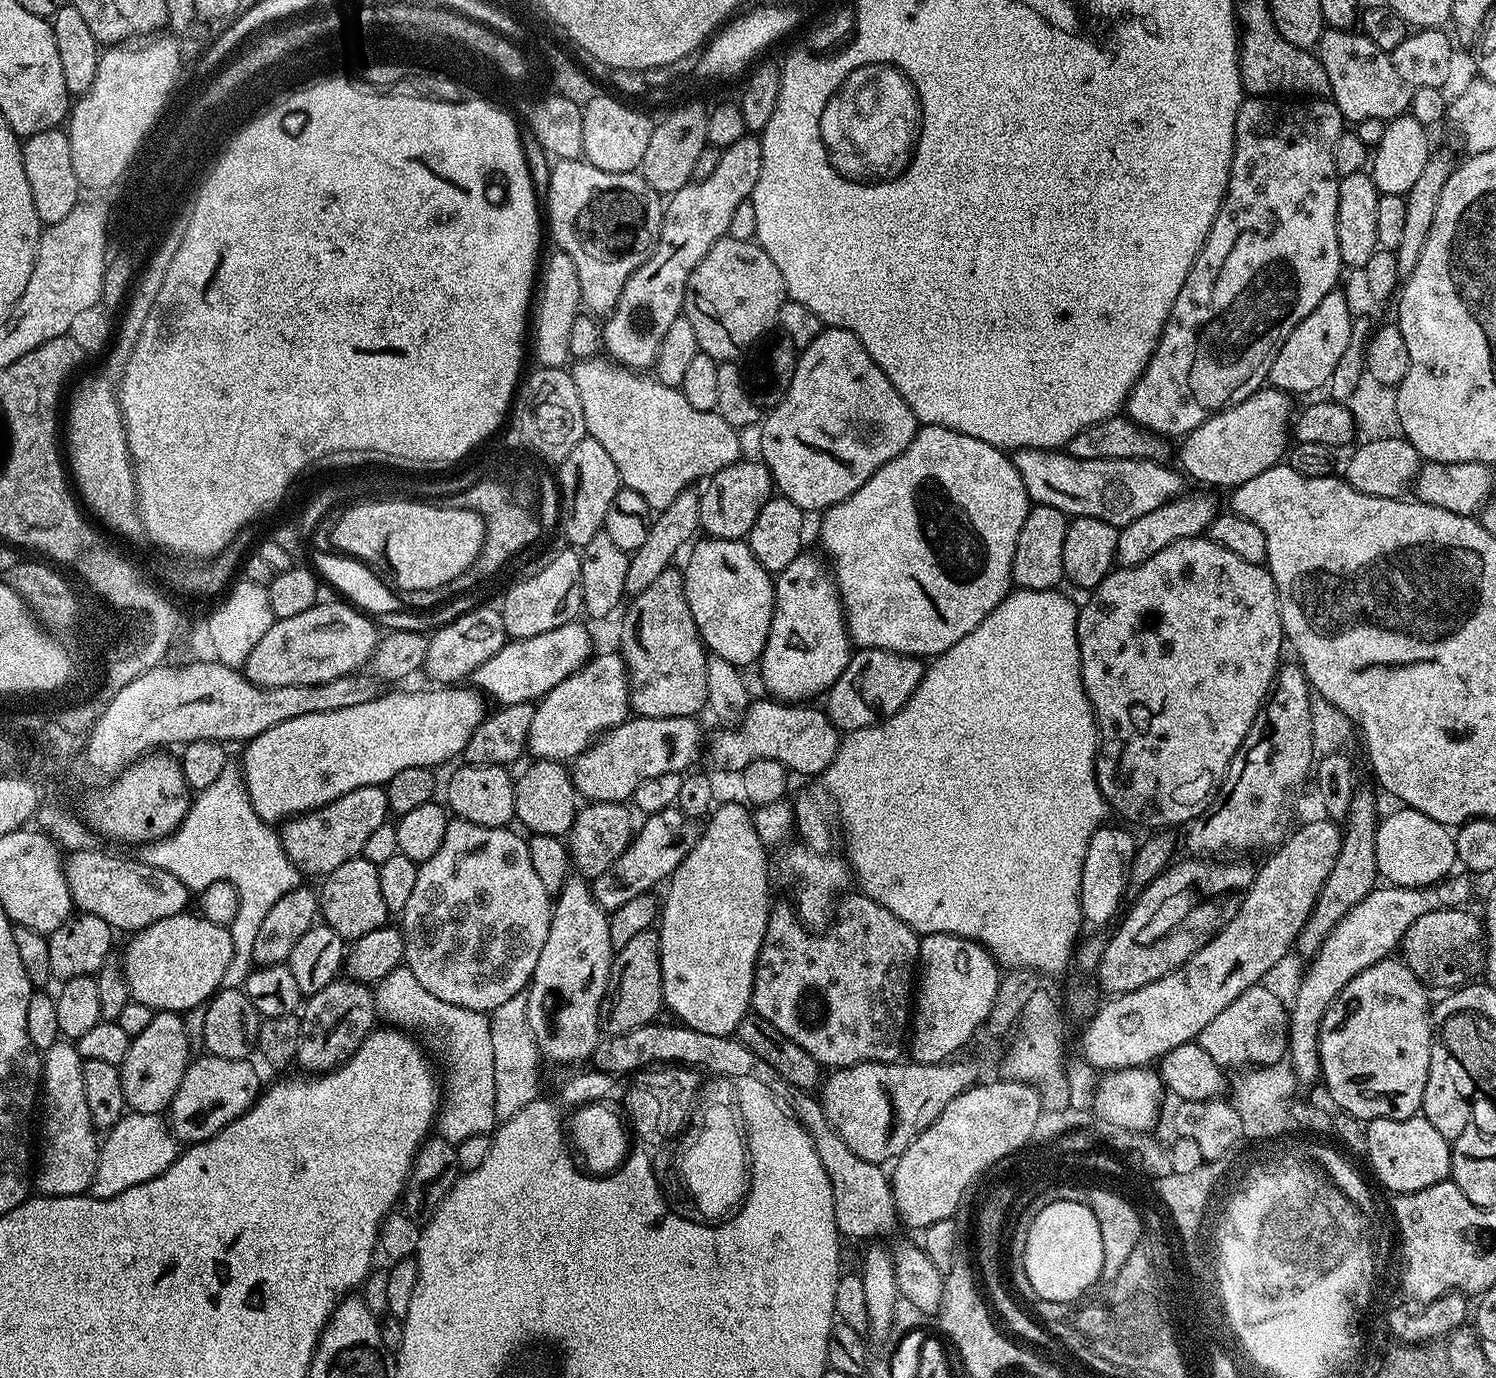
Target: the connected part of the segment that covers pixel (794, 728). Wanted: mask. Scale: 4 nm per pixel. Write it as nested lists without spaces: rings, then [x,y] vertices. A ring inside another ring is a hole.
[[[775,698],[753,699],[748,713],[739,724],[724,726],[720,732],[711,733],[706,744],[706,756],[716,768],[739,774],[750,762],[770,758],[791,773],[804,776],[821,775],[833,761],[840,748],[841,735],[823,709],[810,708],[808,704],[791,704]]]

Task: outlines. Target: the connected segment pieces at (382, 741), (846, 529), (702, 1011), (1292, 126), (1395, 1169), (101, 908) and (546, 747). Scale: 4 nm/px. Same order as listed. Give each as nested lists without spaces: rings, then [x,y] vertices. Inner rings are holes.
[[[432,686],[429,692],[388,692],[377,694],[370,702],[358,702],[358,706],[342,706],[342,710],[326,710],[322,714],[302,714],[302,718],[290,718],[290,722],[278,722],[278,726],[270,726],[266,734],[258,734],[254,739],[247,741],[244,748],[244,764],[242,771],[246,790],[249,791],[250,802],[257,811],[258,818],[271,826],[279,825],[281,822],[293,817],[303,816],[305,812],[314,812],[316,809],[342,798],[342,794],[350,794],[350,790],[358,790],[362,786],[374,786],[375,784],[386,786],[394,774],[401,770],[411,768],[435,769],[436,764],[444,764],[461,755],[470,742],[470,734],[478,730],[478,726],[484,721],[486,715],[485,697],[472,686]]]
[[[926,424],[917,427],[916,436],[886,466],[882,466],[865,484],[850,498],[835,504],[819,517],[820,544],[824,547],[823,555],[830,561],[830,570],[836,581],[836,590],[840,594],[844,606],[845,624],[848,627],[848,637],[857,649],[877,648],[887,652],[897,652],[903,656],[917,658],[935,658],[941,656],[958,638],[966,638],[994,606],[998,606],[1013,591],[1012,567],[1014,566],[1014,550],[1018,546],[1018,534],[1022,530],[1022,522],[1026,522],[1026,514],[1030,507],[1028,491],[1012,464],[1011,459],[1001,449],[990,446],[978,438],[970,438],[966,434],[956,432],[952,428],[943,428]]]
[[[717,803],[713,807],[706,823],[703,825],[696,845],[686,854],[684,861],[673,870],[670,879],[667,881],[668,893],[662,896],[662,907],[658,912],[658,933],[660,938],[661,958],[661,990],[663,994],[663,1007],[677,1016],[679,1023],[686,1028],[693,1028],[702,1034],[714,1034],[715,1036],[732,1036],[739,1029],[744,1016],[749,1015],[752,1006],[752,986],[758,954],[764,945],[766,930],[768,929],[768,852],[769,849],[758,838],[758,830],[754,830],[752,812],[743,803],[723,804]]]
[[[1254,96],[1245,99],[1244,105],[1238,110],[1236,119],[1236,141],[1234,142],[1234,154],[1230,166],[1230,178],[1228,179],[1228,193],[1220,204],[1218,214],[1214,218],[1214,226],[1210,226],[1210,234],[1194,262],[1190,266],[1190,274],[1186,274],[1186,282],[1182,282],[1182,290],[1178,290],[1178,302],[1174,302],[1174,310],[1166,322],[1164,332],[1156,347],[1156,353],[1150,358],[1150,362],[1144,368],[1144,373],[1138,378],[1138,382],[1128,395],[1126,415],[1129,420],[1147,428],[1150,432],[1156,432],[1165,438],[1183,438],[1202,422],[1210,419],[1215,412],[1221,412],[1223,408],[1231,408],[1232,405],[1250,398],[1258,389],[1265,387],[1268,379],[1268,371],[1278,358],[1278,350],[1290,338],[1294,326],[1326,298],[1337,287],[1342,273],[1340,255],[1338,254],[1338,234],[1336,233],[1336,219],[1338,218],[1338,190],[1340,189],[1340,175],[1336,173],[1334,166],[1334,146],[1338,146],[1338,138],[1346,131],[1346,121],[1328,98],[1269,98],[1267,96]]]
[[[1423,1114],[1410,1118],[1374,1118],[1367,1121],[1366,1150],[1373,1160],[1371,1175],[1385,1184],[1389,1193],[1417,1192],[1449,1179],[1452,1170],[1452,1146],[1442,1138]]]
[[[88,849],[68,852],[63,861],[64,877],[70,886],[73,905],[79,911],[102,918],[117,933],[141,932],[162,918],[179,916],[185,911],[190,891],[173,874],[135,858],[111,856],[103,850]]]
[[[619,651],[593,655],[566,682],[558,682],[554,690],[535,705],[534,722],[530,722],[529,753],[537,760],[571,762],[580,756],[601,734],[629,719],[628,668]]]

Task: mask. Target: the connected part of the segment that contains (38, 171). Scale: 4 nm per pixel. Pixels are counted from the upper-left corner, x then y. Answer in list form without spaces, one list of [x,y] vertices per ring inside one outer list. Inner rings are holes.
[[[51,128],[27,137],[22,144],[22,162],[26,182],[30,182],[30,198],[34,198],[34,210],[41,225],[62,222],[62,218],[66,218],[66,214],[70,214],[70,210],[82,200],[82,185],[78,182],[78,174],[74,174],[74,158],[70,158],[67,131]]]

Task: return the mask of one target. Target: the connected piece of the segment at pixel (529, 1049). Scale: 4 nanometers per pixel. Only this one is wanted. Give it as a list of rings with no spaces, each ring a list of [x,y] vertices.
[[[527,991],[512,995],[490,1014],[490,1040],[494,1055],[495,1116],[499,1123],[509,1121],[523,1107],[539,1097],[540,1064],[542,1057],[530,1030],[529,1000]]]

